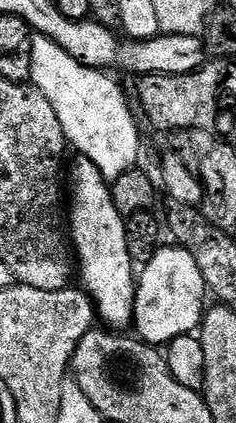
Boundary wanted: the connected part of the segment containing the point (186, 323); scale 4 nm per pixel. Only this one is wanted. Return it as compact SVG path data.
M159 247L153 260L140 269L137 280L132 327L137 328L140 339L154 346L167 346L175 338L196 333L207 311L205 279L195 258L185 248L172 247Z

